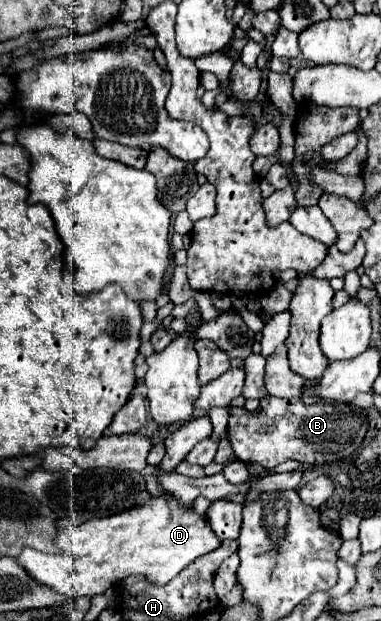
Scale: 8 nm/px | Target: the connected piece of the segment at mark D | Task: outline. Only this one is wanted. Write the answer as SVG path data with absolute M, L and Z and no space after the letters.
M163 493L151 495L145 503L137 503L127 511L61 529L57 535L59 555L25 547L17 561L39 583L71 599L79 599L83 595L101 595L129 575L145 575L149 583L165 585L185 565L219 545L221 539L217 539L205 513L195 513L193 503L181 505L175 497Z

